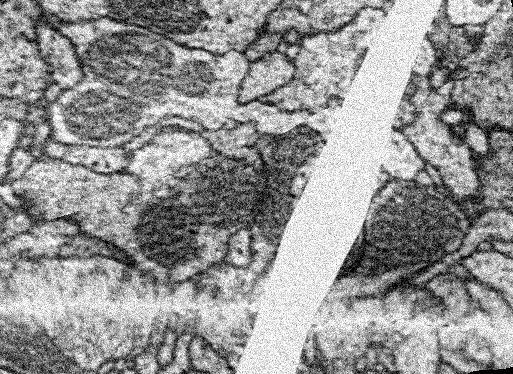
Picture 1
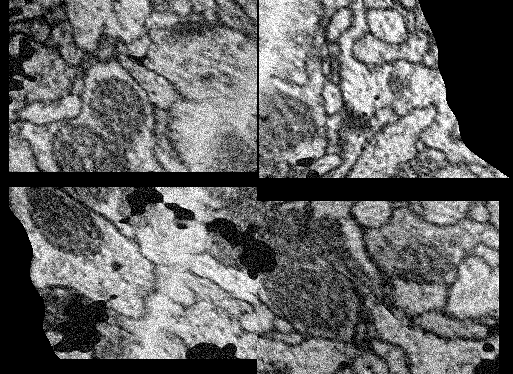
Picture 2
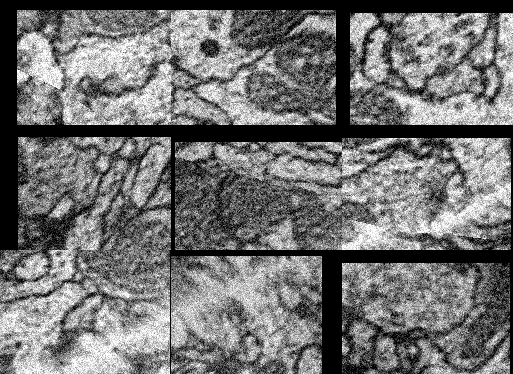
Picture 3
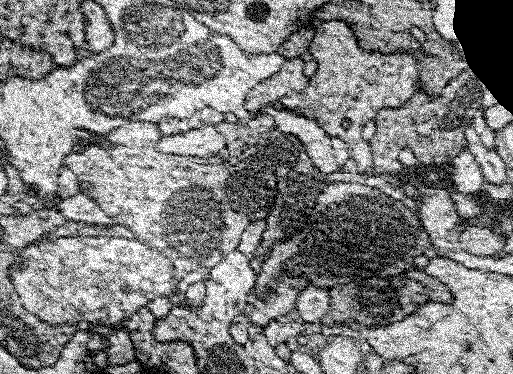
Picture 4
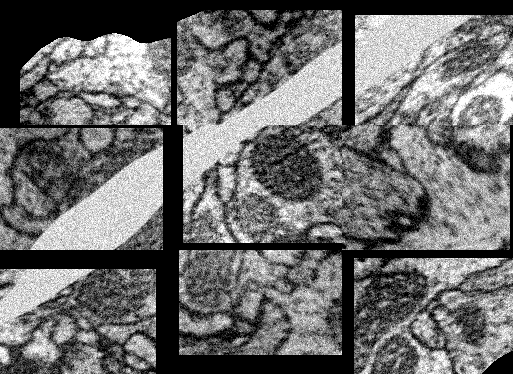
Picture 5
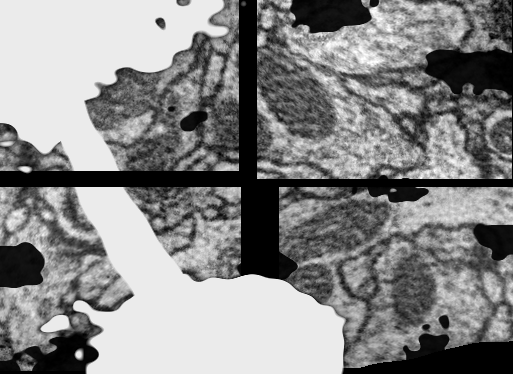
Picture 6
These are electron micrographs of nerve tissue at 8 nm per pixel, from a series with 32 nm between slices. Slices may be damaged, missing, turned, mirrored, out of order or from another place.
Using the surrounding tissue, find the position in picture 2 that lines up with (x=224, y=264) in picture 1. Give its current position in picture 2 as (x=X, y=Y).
(x=333, y=149)

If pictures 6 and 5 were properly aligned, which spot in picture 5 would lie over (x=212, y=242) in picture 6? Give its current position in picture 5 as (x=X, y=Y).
(x=312, y=314)

